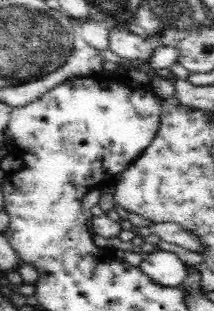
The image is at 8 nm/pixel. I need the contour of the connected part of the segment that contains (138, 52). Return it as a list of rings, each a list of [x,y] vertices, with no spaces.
[[[111,28],[107,35],[108,48],[119,57],[127,59],[141,58],[143,63],[149,59],[154,50],[155,43],[150,40],[143,40],[140,36],[129,30]]]

